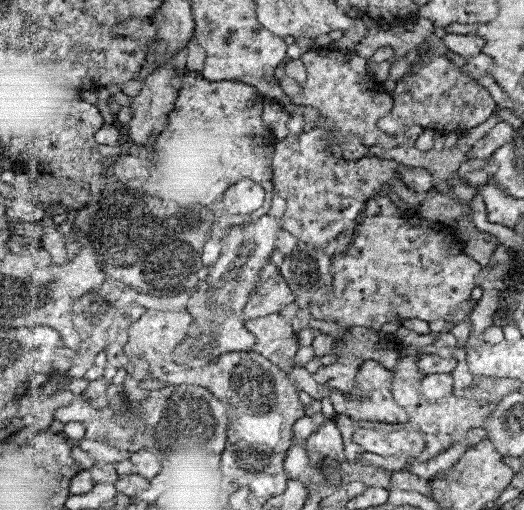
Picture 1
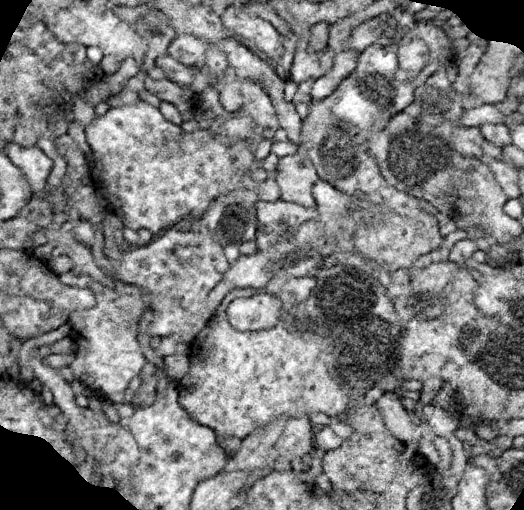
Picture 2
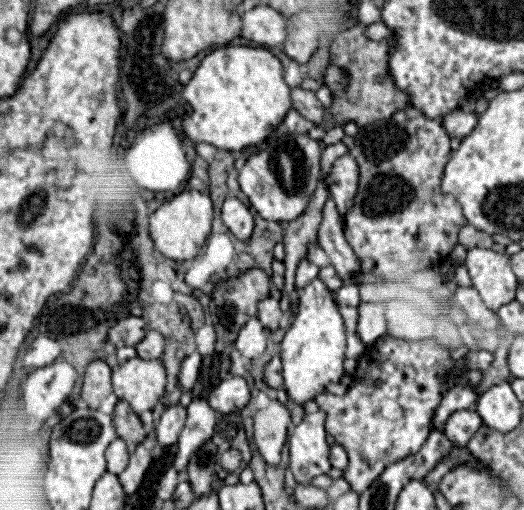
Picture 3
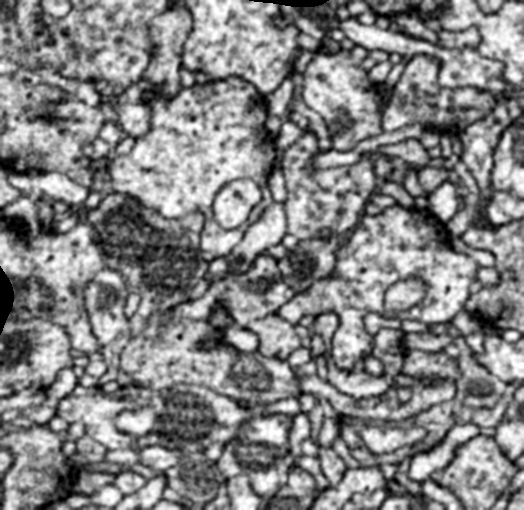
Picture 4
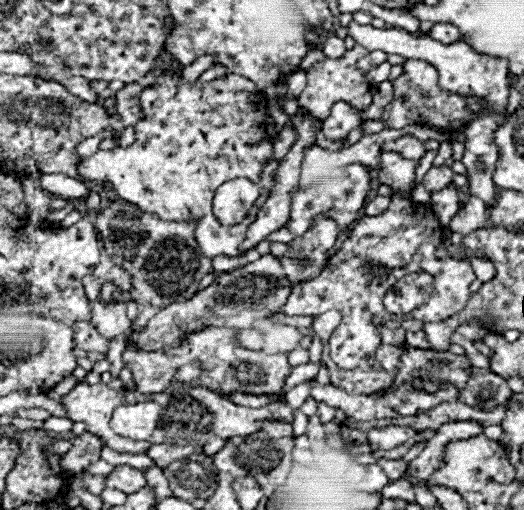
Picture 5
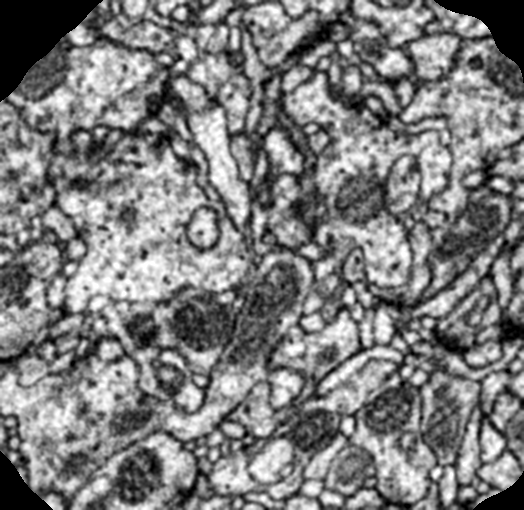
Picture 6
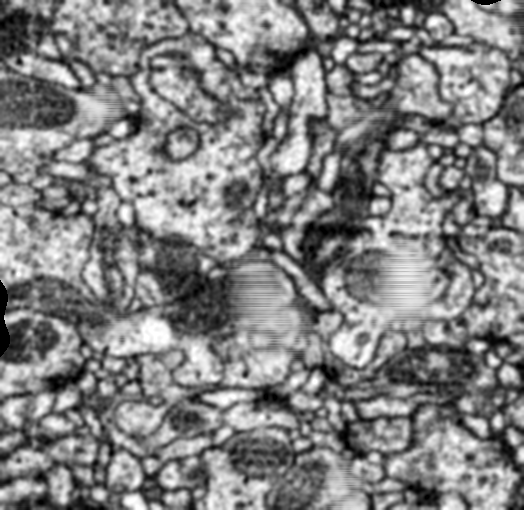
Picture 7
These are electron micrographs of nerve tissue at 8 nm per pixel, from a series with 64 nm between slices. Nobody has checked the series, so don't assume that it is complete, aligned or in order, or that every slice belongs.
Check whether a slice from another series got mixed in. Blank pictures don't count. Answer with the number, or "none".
3

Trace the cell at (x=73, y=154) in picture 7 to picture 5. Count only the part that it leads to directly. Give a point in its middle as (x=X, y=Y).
(x=90, y=146)

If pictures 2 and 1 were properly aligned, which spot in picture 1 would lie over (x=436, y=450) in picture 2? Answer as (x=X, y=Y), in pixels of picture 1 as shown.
(x=11, y=184)

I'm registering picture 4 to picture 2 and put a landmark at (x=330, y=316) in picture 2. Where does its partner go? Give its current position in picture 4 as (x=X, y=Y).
(x=172, y=240)

